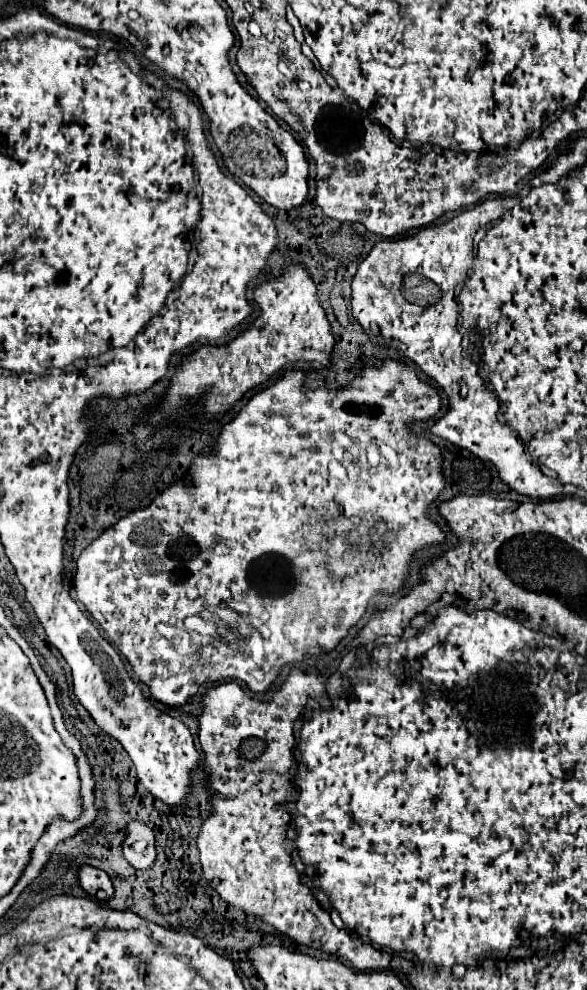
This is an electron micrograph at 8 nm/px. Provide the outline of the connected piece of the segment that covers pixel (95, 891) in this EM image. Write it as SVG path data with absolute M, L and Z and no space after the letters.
M81 866L79 872L79 886L91 894L91 896L99 896L99 892L103 892L103 900L109 900L113 896L113 884L111 884L111 878L95 868L95 866Z

